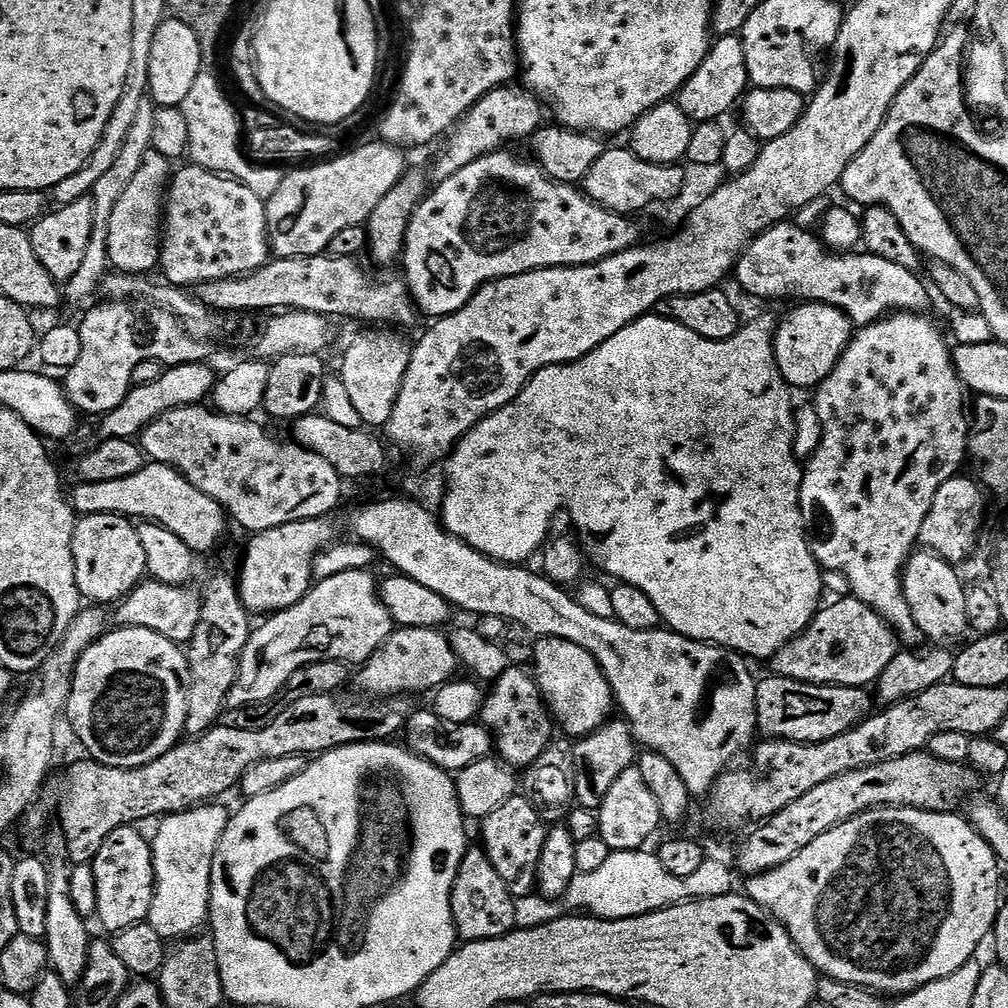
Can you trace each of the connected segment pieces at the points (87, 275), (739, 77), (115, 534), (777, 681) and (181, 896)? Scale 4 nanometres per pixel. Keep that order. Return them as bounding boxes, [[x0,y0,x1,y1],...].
[[62,103,156,305],[678,35,750,122],[74,514,148,606],[756,674,869,744],[152,802,230,938]]

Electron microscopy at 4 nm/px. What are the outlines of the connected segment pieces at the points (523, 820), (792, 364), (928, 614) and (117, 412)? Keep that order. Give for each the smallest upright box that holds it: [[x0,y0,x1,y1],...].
[[479,794,549,898],[774,302,854,389],[904,550,970,646],[99,362,218,440]]

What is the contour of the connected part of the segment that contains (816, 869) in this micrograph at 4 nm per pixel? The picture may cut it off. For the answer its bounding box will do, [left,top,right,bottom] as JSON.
[746,808,1002,994]

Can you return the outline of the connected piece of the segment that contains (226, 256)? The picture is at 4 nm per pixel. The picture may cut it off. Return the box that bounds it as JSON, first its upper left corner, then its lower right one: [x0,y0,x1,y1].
[159,167,270,286]

